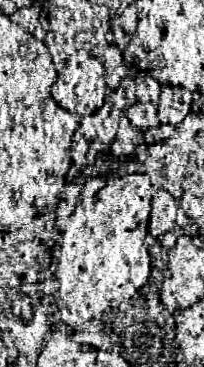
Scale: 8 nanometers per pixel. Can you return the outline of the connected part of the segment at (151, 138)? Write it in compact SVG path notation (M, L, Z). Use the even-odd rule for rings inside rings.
M158 124L158 126L154 126L154 128L146 130L146 132L140 132L140 140L144 144L154 144L158 140L168 138L172 132L174 132L174 126L170 126L170 124Z

